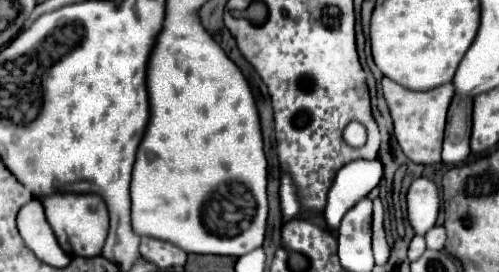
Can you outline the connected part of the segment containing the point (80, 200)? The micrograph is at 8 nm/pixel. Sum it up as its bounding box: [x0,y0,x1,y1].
[40,194,108,256]

